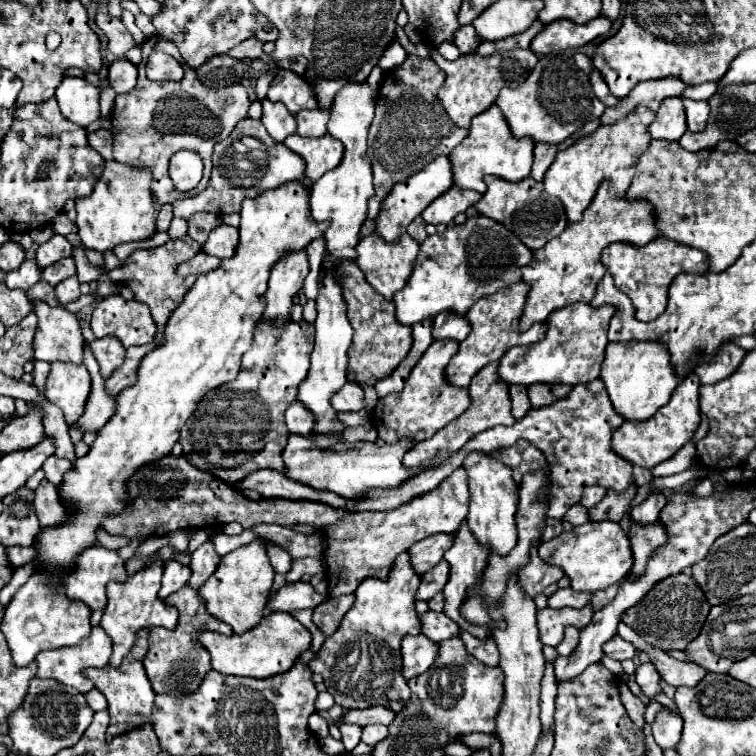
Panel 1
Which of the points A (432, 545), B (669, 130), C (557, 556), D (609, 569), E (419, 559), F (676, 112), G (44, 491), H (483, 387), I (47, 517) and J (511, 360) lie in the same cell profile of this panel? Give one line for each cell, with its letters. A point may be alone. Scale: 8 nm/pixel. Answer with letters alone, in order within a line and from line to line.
A E
B F
C D
G I
H
J

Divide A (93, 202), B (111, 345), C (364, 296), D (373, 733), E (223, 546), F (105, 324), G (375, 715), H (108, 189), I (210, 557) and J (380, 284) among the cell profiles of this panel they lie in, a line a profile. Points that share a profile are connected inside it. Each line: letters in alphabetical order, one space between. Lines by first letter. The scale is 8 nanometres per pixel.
A H
B
C
D
E
F
G
I
J

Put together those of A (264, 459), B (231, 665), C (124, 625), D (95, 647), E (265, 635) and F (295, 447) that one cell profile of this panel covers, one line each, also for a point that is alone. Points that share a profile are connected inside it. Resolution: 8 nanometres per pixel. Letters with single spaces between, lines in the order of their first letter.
A
B E
C
D
F

